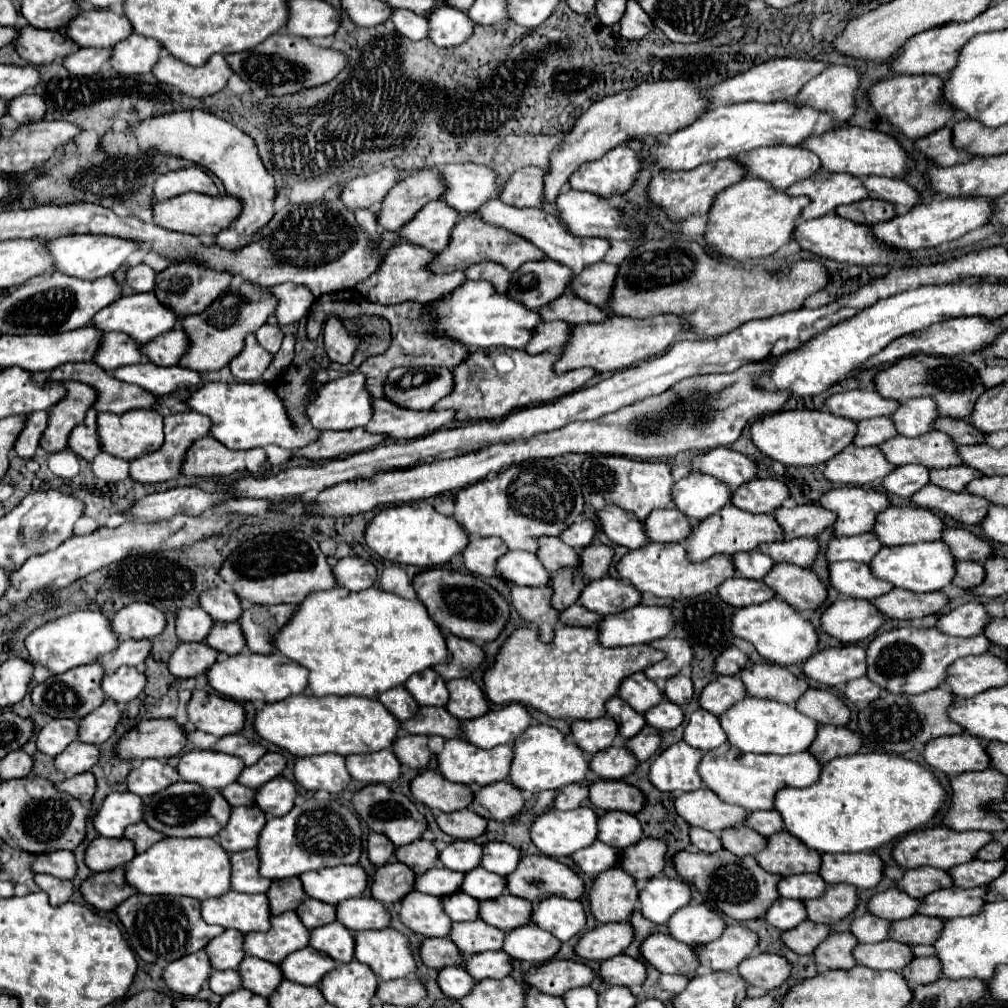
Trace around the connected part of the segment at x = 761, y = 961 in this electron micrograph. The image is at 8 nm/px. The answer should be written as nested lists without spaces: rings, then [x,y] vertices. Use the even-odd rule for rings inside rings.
[[[774,953],[752,955],[738,967],[738,973],[742,973],[742,977],[746,977],[750,985],[762,987],[766,991],[778,989],[782,983],[786,983],[790,971],[792,963],[786,957]]]

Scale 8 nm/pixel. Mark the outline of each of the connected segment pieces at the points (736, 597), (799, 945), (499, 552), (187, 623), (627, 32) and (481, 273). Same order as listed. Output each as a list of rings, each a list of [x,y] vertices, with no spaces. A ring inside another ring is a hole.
[[[732,577],[732,579],[726,579],[718,587],[718,595],[728,605],[734,605],[734,607],[740,609],[740,607],[748,607],[748,605],[754,605],[754,603],[770,601],[774,597],[774,591],[764,581]]]
[[[804,921],[804,925],[798,925],[798,929],[782,933],[782,941],[800,955],[810,955],[824,939],[832,935],[830,925],[818,925],[812,921]]]
[[[482,537],[482,539],[470,539],[468,547],[464,549],[462,557],[470,573],[492,577],[496,575],[496,563],[498,559],[508,551],[506,543],[498,537]]]
[[[200,607],[182,609],[182,613],[178,613],[178,617],[176,617],[176,633],[182,641],[204,643],[208,633],[212,631],[214,623],[216,621]]]
[[[628,1],[626,17],[622,17],[620,21],[620,35],[624,39],[642,39],[652,29],[654,29],[654,23],[646,15],[646,11],[638,5],[638,1]]]
[[[478,263],[472,265],[470,269],[466,269],[466,279],[482,279],[492,283],[492,287],[498,293],[506,293],[506,285],[510,281],[510,271],[502,269],[502,265],[494,265],[494,263]]]

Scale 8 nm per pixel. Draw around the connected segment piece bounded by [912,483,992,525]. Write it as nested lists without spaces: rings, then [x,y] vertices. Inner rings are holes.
[[[932,483],[926,485],[926,489],[920,489],[912,497],[912,501],[920,507],[930,509],[930,511],[942,511],[944,515],[950,515],[956,521],[962,521],[968,525],[976,525],[978,521],[982,521],[992,505],[984,497],[972,495],[968,491],[954,493],[954,491],[942,489]]]

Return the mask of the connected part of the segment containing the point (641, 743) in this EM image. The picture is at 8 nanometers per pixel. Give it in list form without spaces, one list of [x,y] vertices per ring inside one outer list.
[[[646,725],[636,737],[626,741],[626,747],[638,757],[638,761],[648,761],[660,747],[662,737],[660,731],[654,729],[652,725]]]

